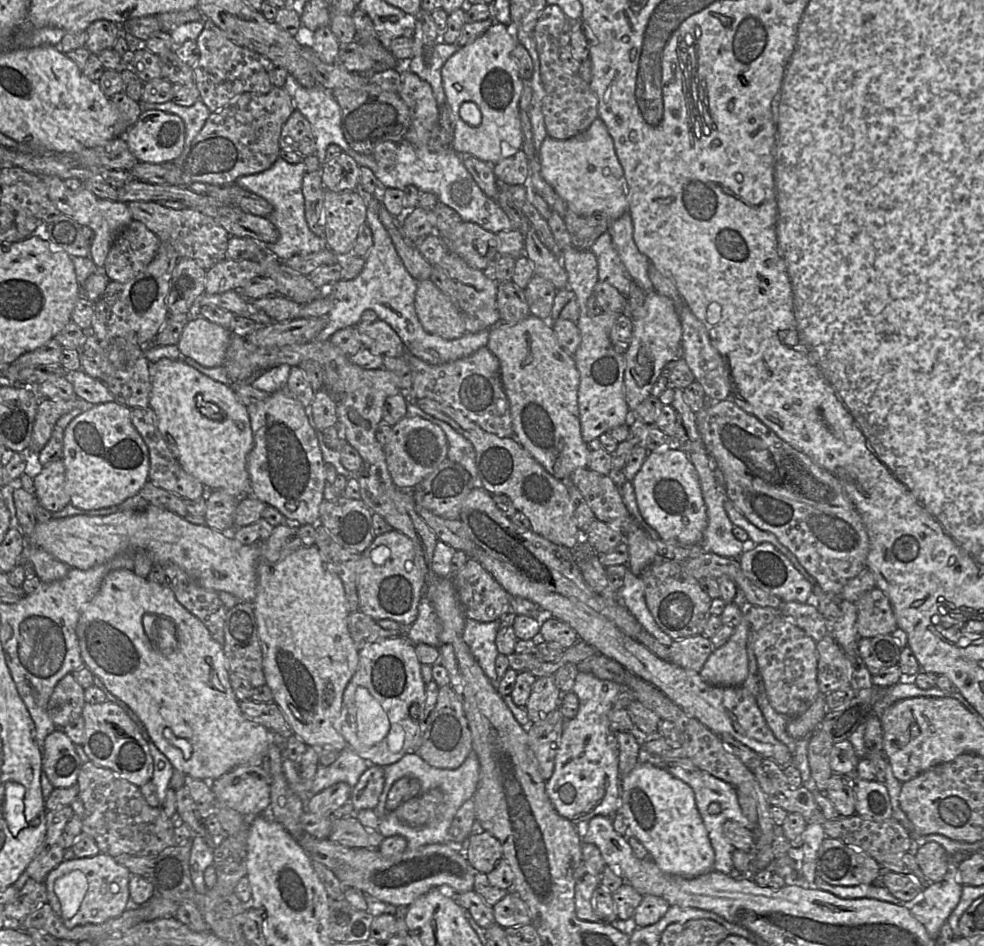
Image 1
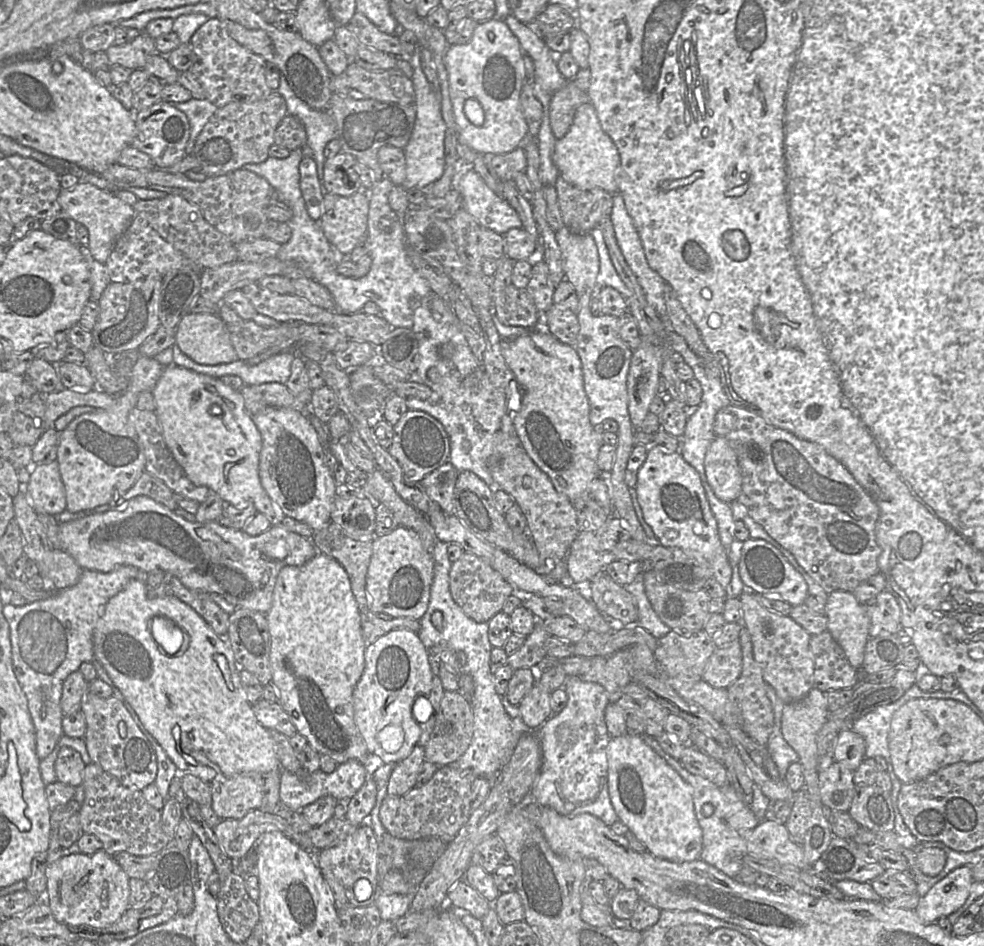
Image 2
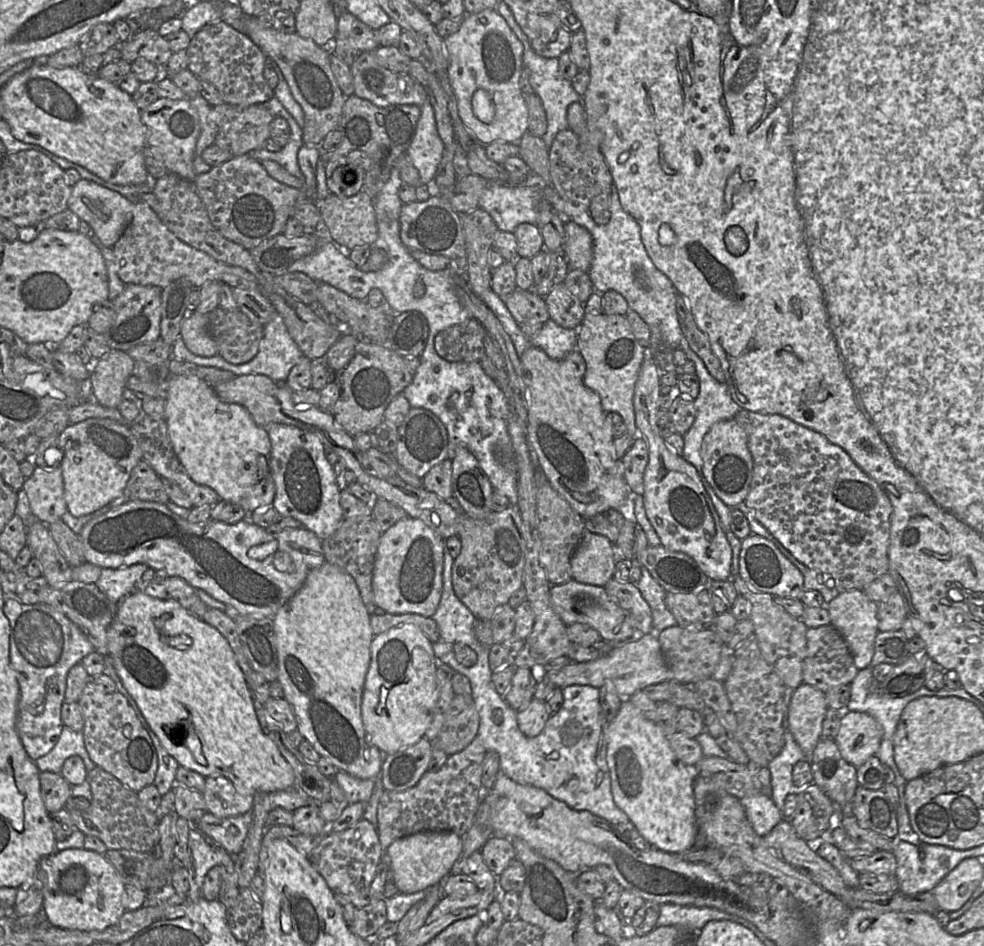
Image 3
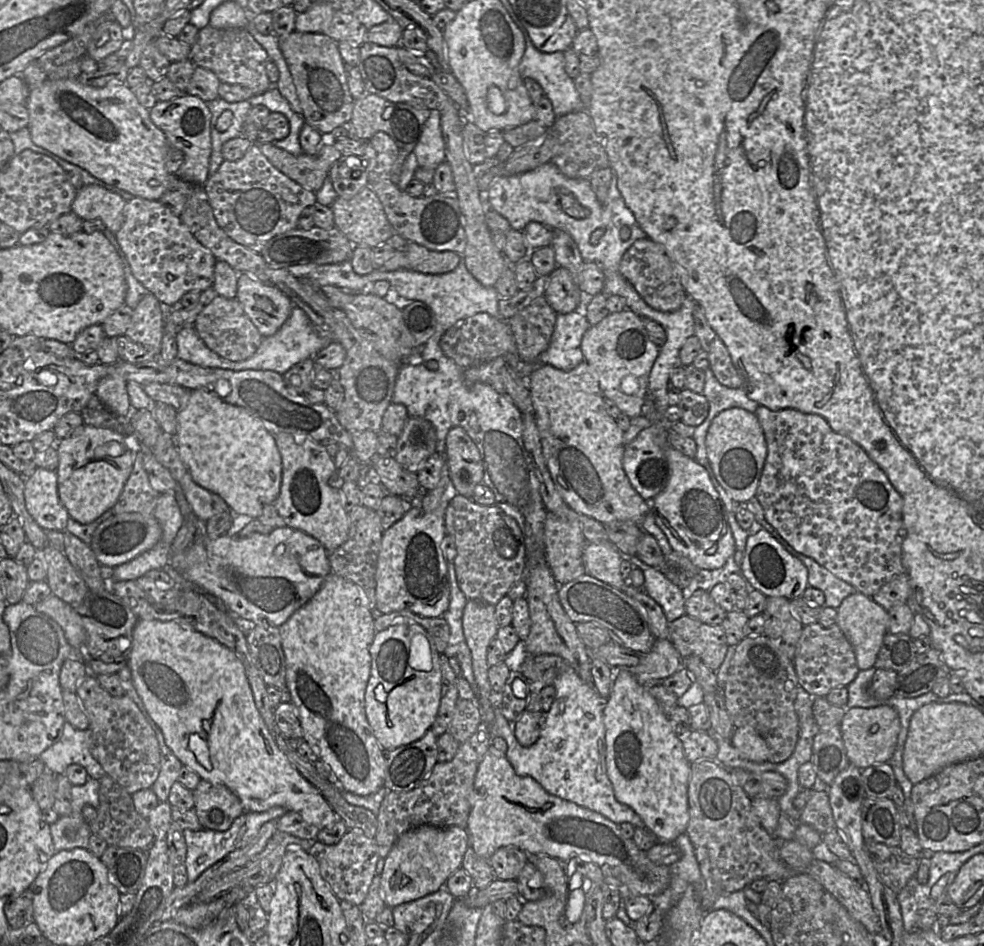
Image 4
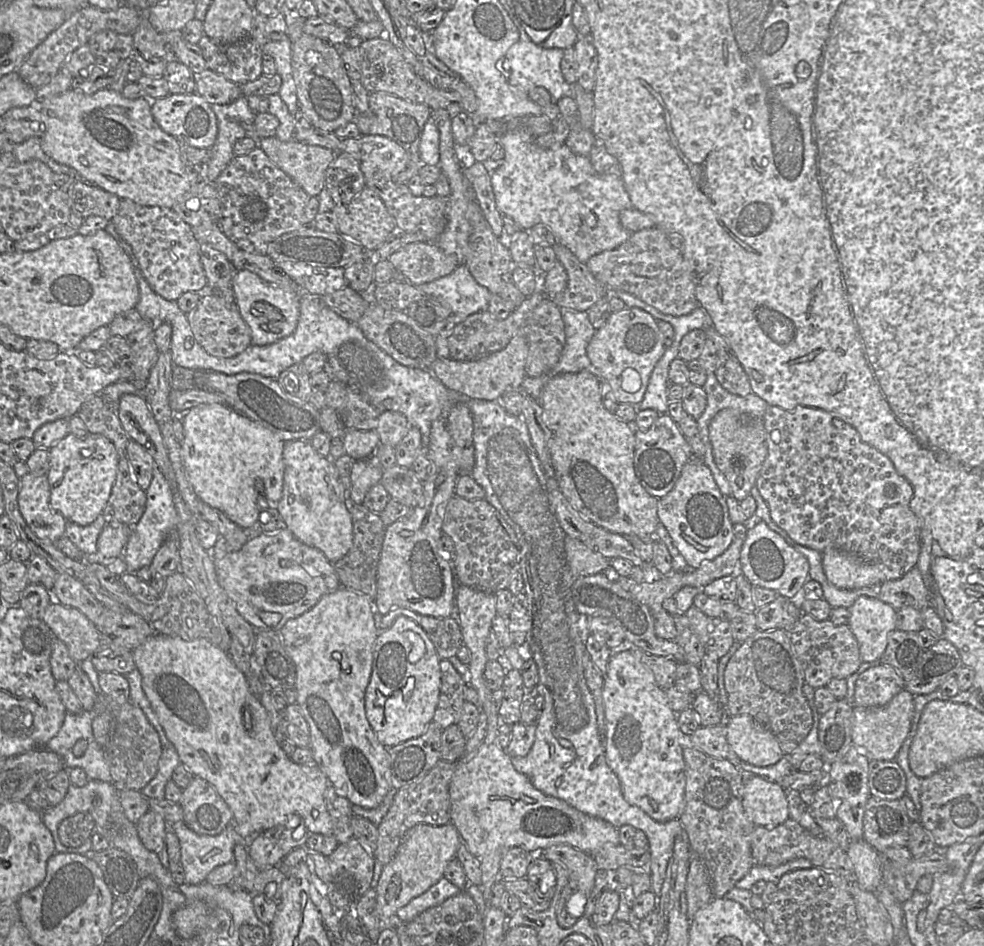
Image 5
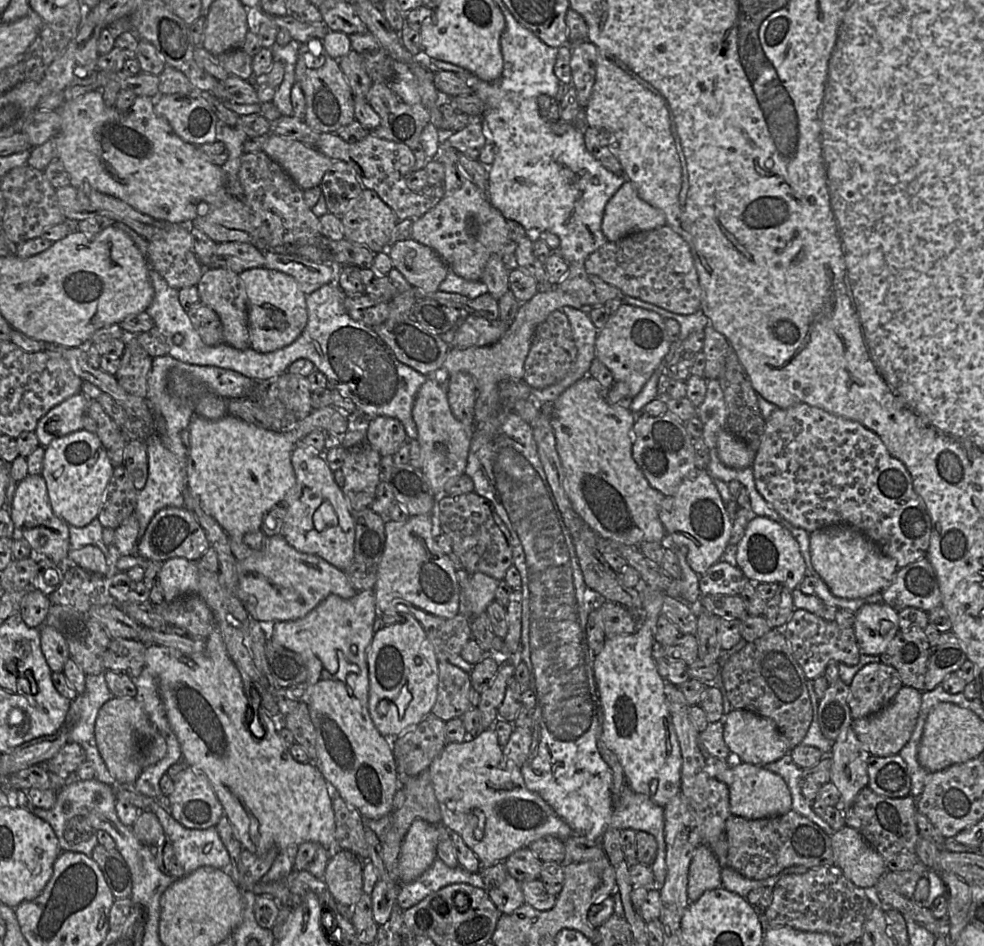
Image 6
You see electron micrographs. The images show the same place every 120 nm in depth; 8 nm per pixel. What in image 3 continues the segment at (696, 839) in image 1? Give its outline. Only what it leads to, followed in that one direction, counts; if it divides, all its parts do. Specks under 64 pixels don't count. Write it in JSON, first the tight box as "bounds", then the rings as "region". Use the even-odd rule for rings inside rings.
{"bounds":[606,699,697,855],"region":[[[623,699],[616,717],[608,723],[606,760],[610,773],[613,801],[653,848],[678,855],[690,849],[697,825],[693,793],[694,770],[686,766],[671,749],[667,736],[629,700]]]}

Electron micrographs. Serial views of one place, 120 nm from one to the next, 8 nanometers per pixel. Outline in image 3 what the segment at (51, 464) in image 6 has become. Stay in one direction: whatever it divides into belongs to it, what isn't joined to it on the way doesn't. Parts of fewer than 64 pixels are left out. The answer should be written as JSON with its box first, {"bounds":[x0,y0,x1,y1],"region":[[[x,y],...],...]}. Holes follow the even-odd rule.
{"bounds":[58,418,142,517],"region":[[[88,418],[69,424],[58,436],[63,456],[60,464],[64,500],[74,517],[81,517],[120,500],[131,471],[142,460],[142,451],[129,426],[107,418]]]}

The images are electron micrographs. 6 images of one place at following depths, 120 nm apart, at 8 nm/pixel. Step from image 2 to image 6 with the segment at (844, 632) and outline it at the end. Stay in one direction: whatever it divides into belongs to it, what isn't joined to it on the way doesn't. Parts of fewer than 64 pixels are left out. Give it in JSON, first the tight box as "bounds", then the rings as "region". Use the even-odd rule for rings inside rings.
{"bounds":[853,602,900,656],"region":[[[885,602],[866,604],[855,613],[853,629],[860,653],[880,656],[900,630],[898,612]]]}

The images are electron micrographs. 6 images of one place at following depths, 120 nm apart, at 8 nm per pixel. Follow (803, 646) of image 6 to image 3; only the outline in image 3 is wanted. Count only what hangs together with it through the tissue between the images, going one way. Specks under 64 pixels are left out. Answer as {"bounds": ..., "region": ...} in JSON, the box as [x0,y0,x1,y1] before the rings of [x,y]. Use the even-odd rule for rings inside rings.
{"bounds":[802,625,859,693],"region":[[[832,625],[808,628],[805,657],[802,662],[803,683],[826,693],[829,689],[849,685],[859,669],[855,666],[850,649],[841,633]]]}

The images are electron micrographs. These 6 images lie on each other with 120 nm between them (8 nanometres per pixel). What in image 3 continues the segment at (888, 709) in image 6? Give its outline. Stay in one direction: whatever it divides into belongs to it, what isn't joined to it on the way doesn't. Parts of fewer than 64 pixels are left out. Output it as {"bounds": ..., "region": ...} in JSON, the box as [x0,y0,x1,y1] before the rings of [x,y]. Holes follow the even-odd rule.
{"bounds":[835,710,881,769],"region":[[[845,710],[835,742],[842,758],[856,769],[878,751],[881,725],[869,714]]]}

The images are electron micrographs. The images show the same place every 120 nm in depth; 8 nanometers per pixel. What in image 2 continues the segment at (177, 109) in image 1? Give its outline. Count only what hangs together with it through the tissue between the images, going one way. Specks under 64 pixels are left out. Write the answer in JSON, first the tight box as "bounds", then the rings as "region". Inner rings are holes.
{"bounds":[171,98,217,155],"region":[[[191,98],[184,103],[171,103],[175,108],[183,112],[189,121],[190,136],[185,148],[185,154],[191,155],[196,139],[217,107],[207,99]]]}

